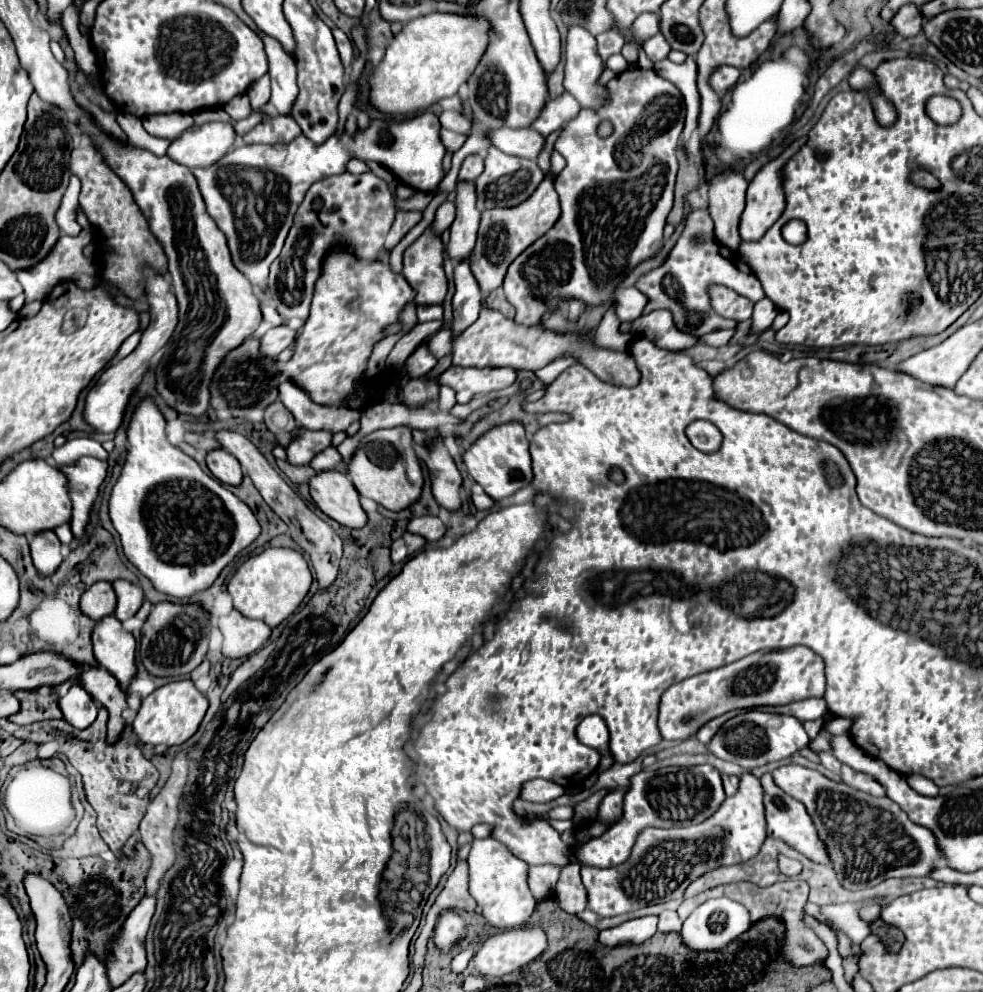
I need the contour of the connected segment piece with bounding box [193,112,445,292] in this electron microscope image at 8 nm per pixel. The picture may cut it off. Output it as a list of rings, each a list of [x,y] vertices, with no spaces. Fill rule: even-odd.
[[[423,112],[413,118],[393,122],[389,126],[387,120],[383,122],[383,118],[379,118],[369,122],[365,130],[355,130],[355,134],[347,134],[347,130],[343,128],[339,136],[333,134],[319,146],[303,134],[289,144],[237,146],[229,150],[217,164],[209,168],[195,168],[193,174],[199,182],[199,190],[207,204],[209,216],[215,220],[219,230],[227,236],[227,246],[231,250],[235,268],[241,274],[245,274],[245,278],[255,288],[265,292],[269,266],[279,256],[285,236],[293,224],[293,216],[305,192],[315,180],[345,172],[347,162],[351,158],[357,158],[363,162],[377,162],[389,168],[401,182],[405,182],[413,190],[431,192],[443,180],[445,146],[441,144],[439,128],[441,128],[439,118],[433,112]],[[247,192],[253,192],[255,198],[261,202],[257,208],[257,216],[259,216],[257,224],[255,220],[251,224],[247,218],[235,214],[235,198],[237,200],[241,200],[243,196],[247,198]]]

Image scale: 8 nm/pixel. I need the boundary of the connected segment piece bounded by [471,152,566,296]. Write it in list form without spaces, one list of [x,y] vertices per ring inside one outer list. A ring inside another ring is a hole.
[[[558,152],[551,155],[551,174],[539,184],[539,188],[519,206],[515,208],[493,208],[493,210],[483,210],[481,214],[481,228],[479,228],[479,238],[477,246],[471,254],[471,270],[473,276],[477,278],[483,296],[487,296],[491,290],[499,288],[503,284],[505,272],[509,264],[527,248],[531,246],[541,234],[545,234],[559,218],[559,198],[553,188],[553,178],[565,168],[566,161]]]

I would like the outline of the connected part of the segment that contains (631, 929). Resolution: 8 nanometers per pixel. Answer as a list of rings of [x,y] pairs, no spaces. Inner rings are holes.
[[[643,916],[629,922],[623,922],[615,928],[601,930],[599,942],[603,946],[621,946],[621,944],[641,944],[657,932],[657,916]]]

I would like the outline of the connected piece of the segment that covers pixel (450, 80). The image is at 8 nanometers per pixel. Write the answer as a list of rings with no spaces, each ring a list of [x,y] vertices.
[[[443,12],[411,20],[387,46],[385,58],[369,78],[371,104],[387,114],[415,114],[441,98],[453,96],[469,80],[487,46],[489,24],[485,20]]]

